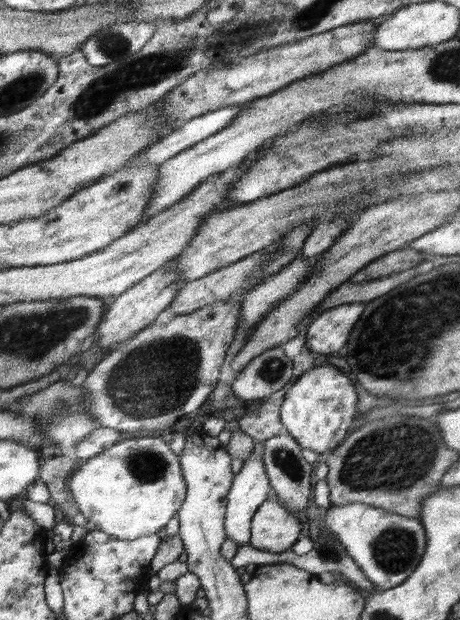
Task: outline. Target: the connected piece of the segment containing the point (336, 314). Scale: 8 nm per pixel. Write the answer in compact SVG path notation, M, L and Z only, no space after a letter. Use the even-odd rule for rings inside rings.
M364 302L350 303L316 316L304 339L307 348L317 354L342 352L365 312L365 305Z

